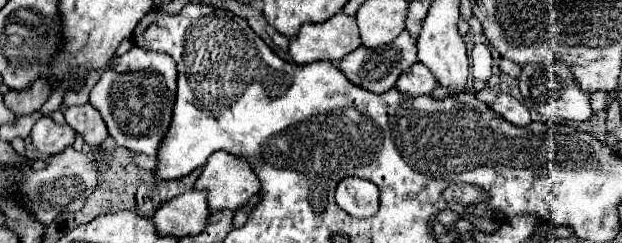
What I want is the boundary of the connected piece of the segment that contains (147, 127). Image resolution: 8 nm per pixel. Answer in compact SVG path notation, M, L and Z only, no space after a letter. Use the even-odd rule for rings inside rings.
M132 47L128 53L116 57L114 65L98 79L98 83L90 91L90 103L102 113L108 125L108 133L116 141L116 145L150 157L158 157L162 139L168 133L168 129L164 131L164 125L170 125L172 121L176 83L178 69L172 57ZM148 105L152 105L152 119L144 117L142 113Z

